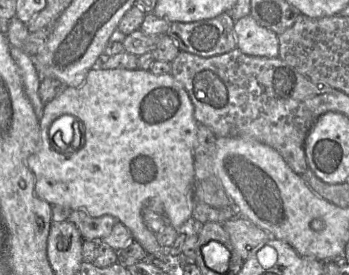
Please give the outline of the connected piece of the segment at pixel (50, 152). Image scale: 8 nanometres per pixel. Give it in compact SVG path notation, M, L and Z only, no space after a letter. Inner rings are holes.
M95 66L90 69L86 75L84 83L80 87L62 87L59 94L50 102L44 104L43 115L39 119L40 140L38 142L38 151L31 154L27 159L27 166L31 170L35 178L35 193L36 195L47 201L51 205L62 205L72 210L83 210L91 217L101 217L110 215L127 226L136 241L144 248L148 255L154 257L165 257L169 254L169 247L161 246L157 239L156 233L152 232L145 224L142 218L142 207L149 199L159 199L165 210L165 217L168 224L175 229L179 229L192 217L194 208L194 188L195 188L195 173L194 173L194 152L196 147L198 123L194 118L194 106L183 86L178 83L171 73L155 75L149 70L127 70L127 69L103 69L100 66ZM62 115L72 115L78 119L81 124L83 143L78 149L61 150L55 148L49 136L50 125Z

